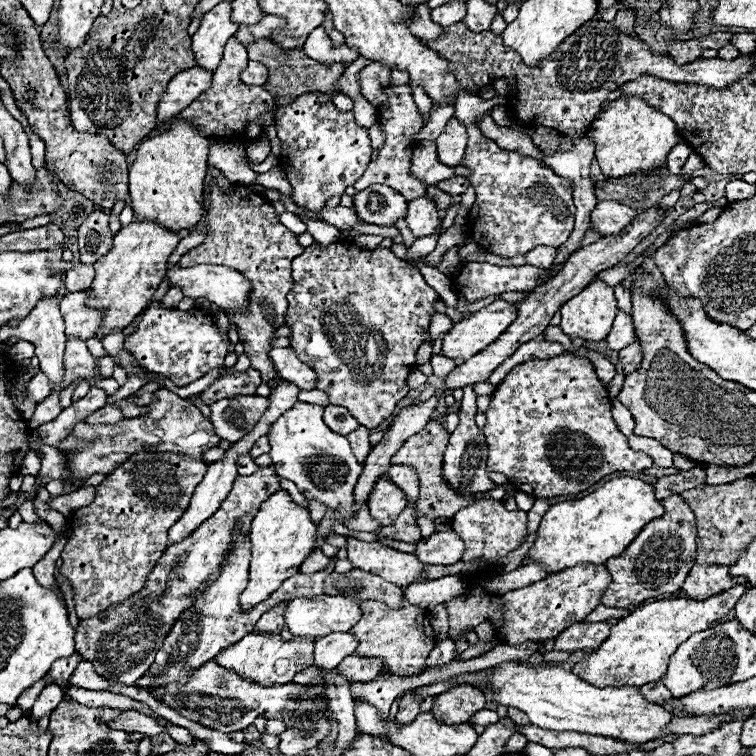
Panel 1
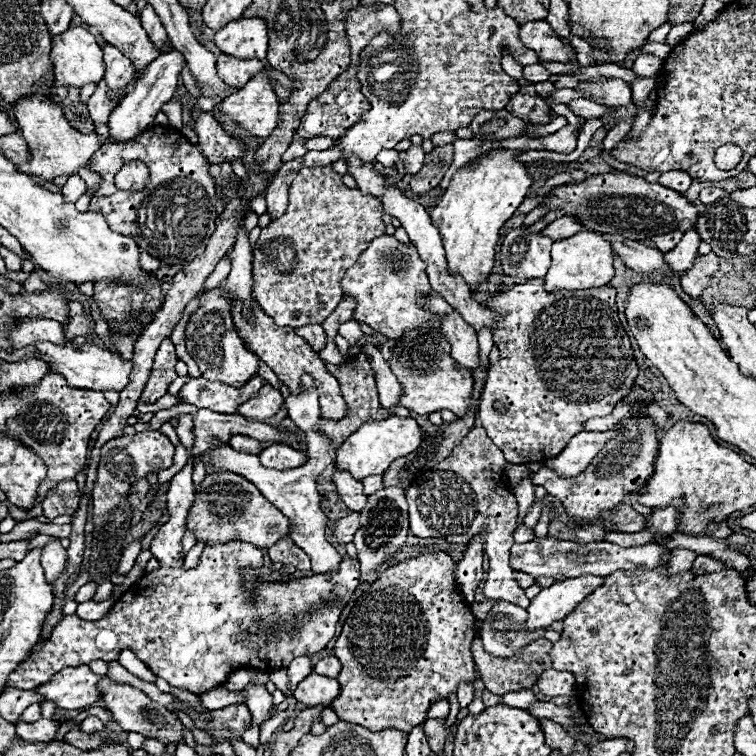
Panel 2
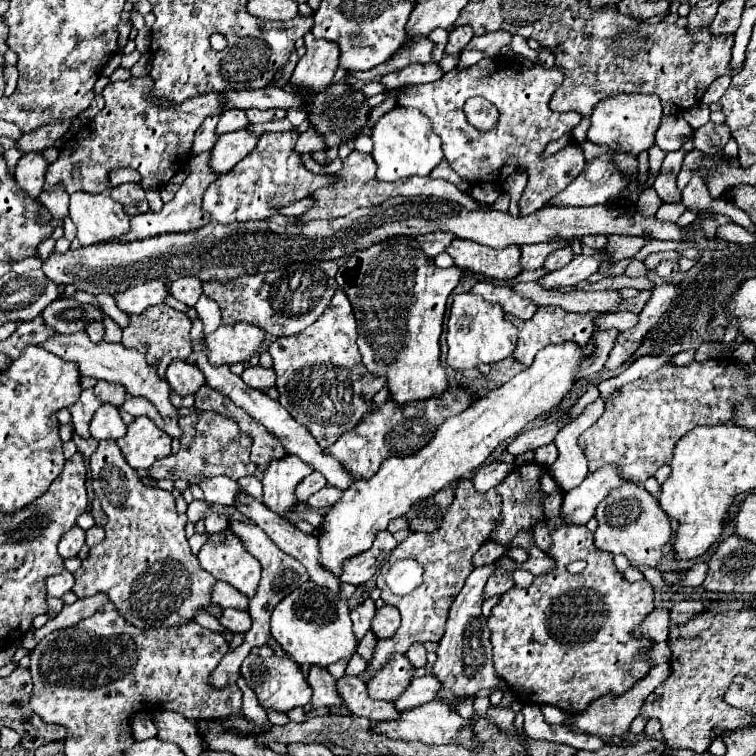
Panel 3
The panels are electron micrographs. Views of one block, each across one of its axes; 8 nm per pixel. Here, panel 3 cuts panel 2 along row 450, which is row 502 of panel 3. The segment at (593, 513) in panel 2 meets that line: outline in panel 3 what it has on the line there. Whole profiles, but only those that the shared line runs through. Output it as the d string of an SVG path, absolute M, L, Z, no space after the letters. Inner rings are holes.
M622 484L598 504L594 518L598 520L598 528L594 532L594 544L598 550L610 554L624 554L630 562L638 562L644 566L658 568L662 562L662 546L668 544L672 536L670 520L660 508L660 504L638 484Z

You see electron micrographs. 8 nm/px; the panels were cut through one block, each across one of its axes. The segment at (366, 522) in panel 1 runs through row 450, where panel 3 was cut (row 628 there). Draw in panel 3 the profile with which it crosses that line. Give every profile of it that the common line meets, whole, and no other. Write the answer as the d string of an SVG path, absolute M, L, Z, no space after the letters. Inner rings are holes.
M306 582L274 608L270 632L282 650L290 654L290 658L294 658L294 662L300 666L308 664L326 668L338 660L348 662L358 646L358 638L352 632L350 608L346 600L334 596L334 592L314 582Z

